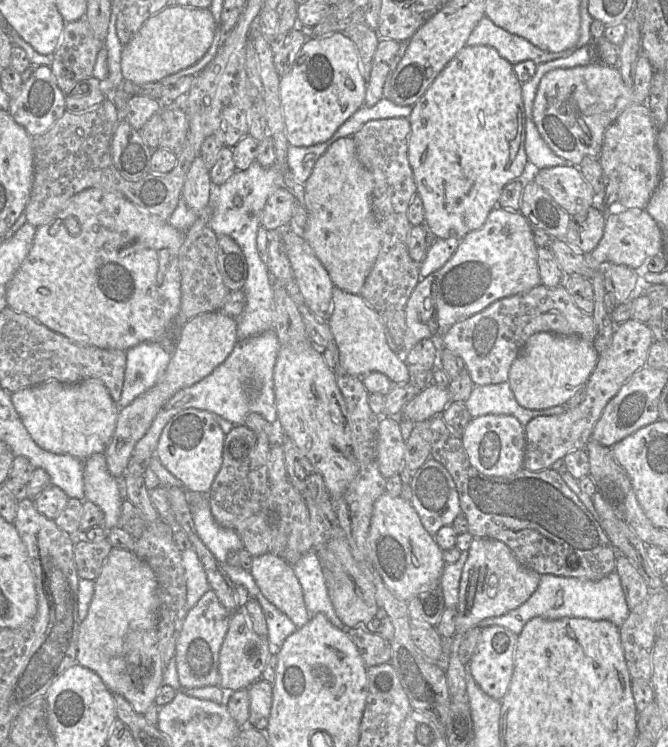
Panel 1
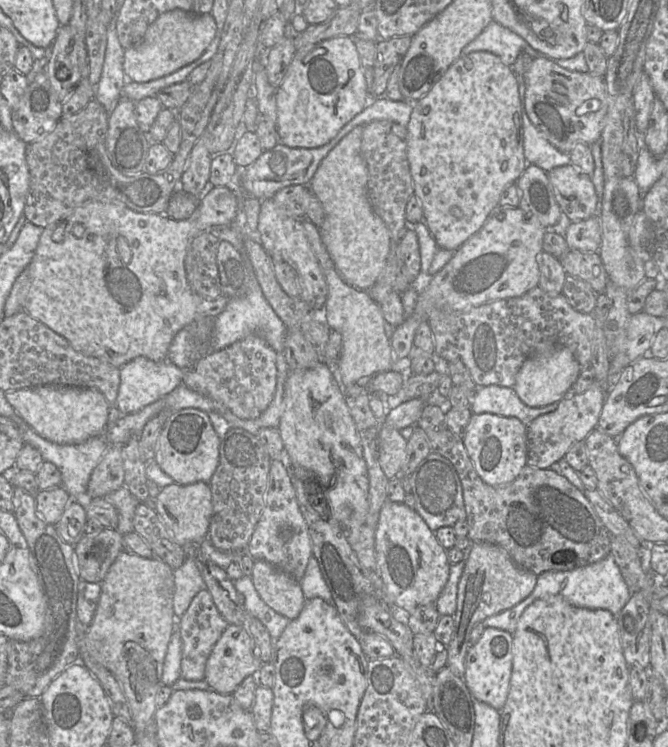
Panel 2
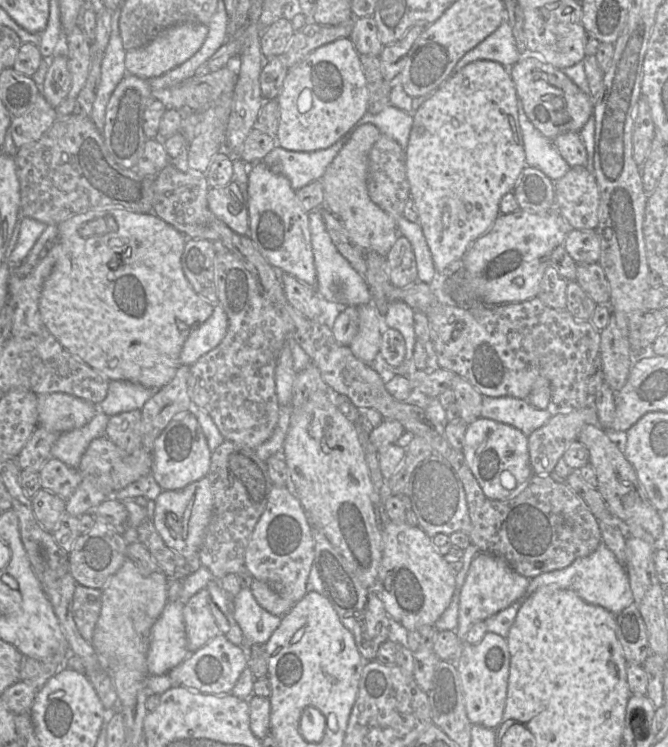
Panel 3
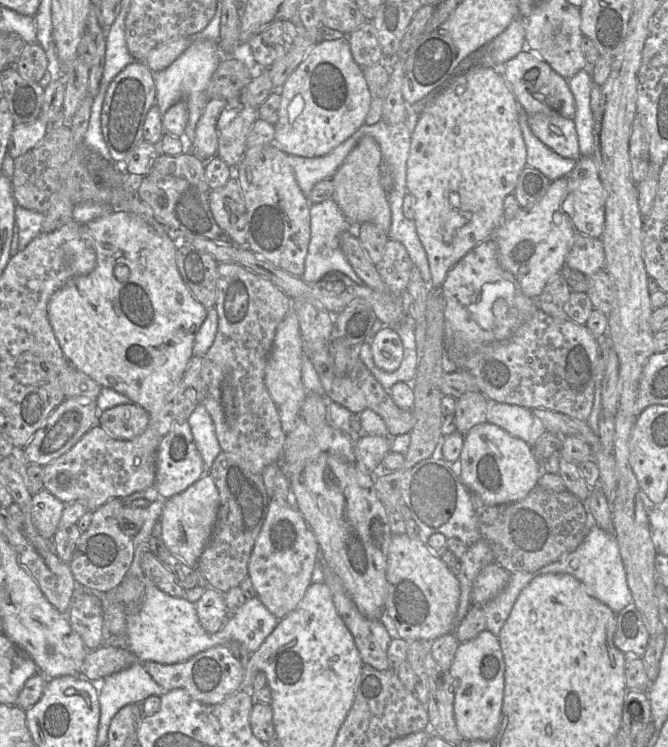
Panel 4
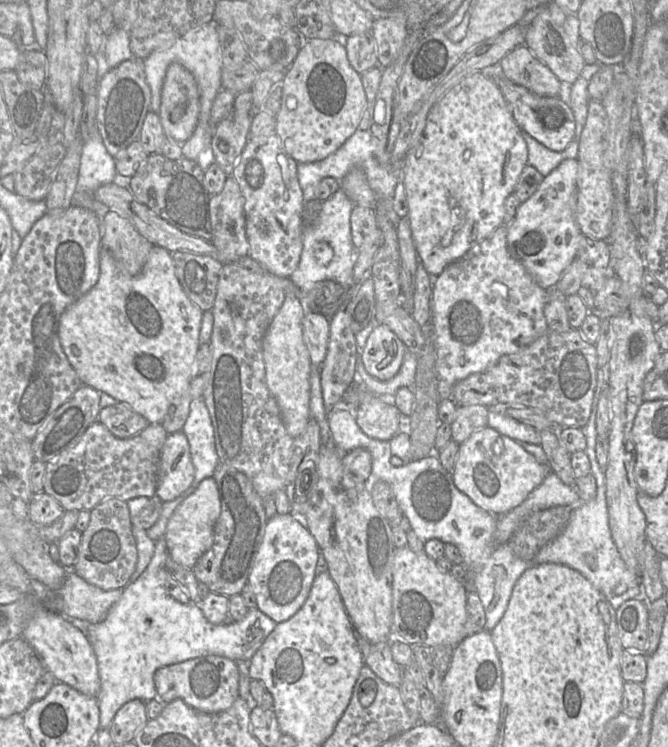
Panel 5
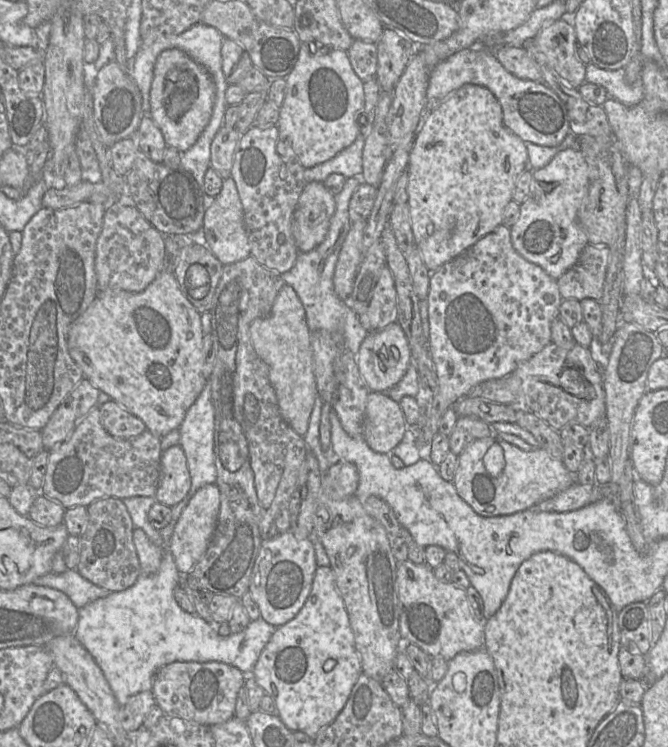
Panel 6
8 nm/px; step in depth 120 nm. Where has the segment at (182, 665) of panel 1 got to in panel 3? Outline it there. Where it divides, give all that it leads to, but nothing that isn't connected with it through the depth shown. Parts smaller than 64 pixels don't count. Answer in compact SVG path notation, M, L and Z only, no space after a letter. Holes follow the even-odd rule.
M207 588L198 591L185 603L183 616L189 654L221 634L210 610Z

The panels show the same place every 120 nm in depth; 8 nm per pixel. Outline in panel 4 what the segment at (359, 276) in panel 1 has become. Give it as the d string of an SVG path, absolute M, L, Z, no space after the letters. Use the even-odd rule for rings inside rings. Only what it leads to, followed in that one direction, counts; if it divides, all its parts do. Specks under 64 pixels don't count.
M364 136L347 155L332 177L334 193L332 199L337 203L352 226L370 222L388 233L391 226L391 209L387 193L381 185L380 165L382 155L379 144L371 136Z

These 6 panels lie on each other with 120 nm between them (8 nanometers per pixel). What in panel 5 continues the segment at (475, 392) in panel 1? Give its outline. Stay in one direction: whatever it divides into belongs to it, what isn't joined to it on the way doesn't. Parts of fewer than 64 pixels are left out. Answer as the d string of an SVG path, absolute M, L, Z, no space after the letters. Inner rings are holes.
M488 408L488 424L500 434L515 441L523 441L530 444L541 445L541 437L534 427L523 424L504 414L500 409Z

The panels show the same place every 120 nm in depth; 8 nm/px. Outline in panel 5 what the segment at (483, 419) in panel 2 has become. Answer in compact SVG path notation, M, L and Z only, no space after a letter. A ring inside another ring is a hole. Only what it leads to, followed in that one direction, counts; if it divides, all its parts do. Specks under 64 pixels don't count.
M486 426L473 432L459 445L452 477L457 489L479 508L499 516L521 505L550 472L548 464L539 463L517 441ZM497 439L504 443L504 450L499 455L494 454L492 450Z

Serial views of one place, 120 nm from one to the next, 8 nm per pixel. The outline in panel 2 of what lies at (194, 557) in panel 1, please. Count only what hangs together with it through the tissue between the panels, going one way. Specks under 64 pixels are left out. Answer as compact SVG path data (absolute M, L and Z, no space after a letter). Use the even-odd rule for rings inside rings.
M185 559L184 563L173 571L173 580L173 611L177 617L181 617L194 596L206 589L206 586L196 562L190 559Z

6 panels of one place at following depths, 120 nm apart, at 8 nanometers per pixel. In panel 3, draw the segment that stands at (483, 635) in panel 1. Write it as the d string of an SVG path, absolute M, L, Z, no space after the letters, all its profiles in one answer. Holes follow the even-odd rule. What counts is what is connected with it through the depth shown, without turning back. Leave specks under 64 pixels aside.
M487 631L477 644L464 644L455 667L459 674L466 712L473 724L496 728L502 720L508 690L510 653L505 638Z

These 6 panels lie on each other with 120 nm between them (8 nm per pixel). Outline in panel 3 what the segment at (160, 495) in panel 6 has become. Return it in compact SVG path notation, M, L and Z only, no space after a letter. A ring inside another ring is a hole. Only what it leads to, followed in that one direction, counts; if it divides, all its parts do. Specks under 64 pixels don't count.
M188 411L174 418L156 440L151 474L162 490L180 490L207 477L211 456L212 452L197 418Z

